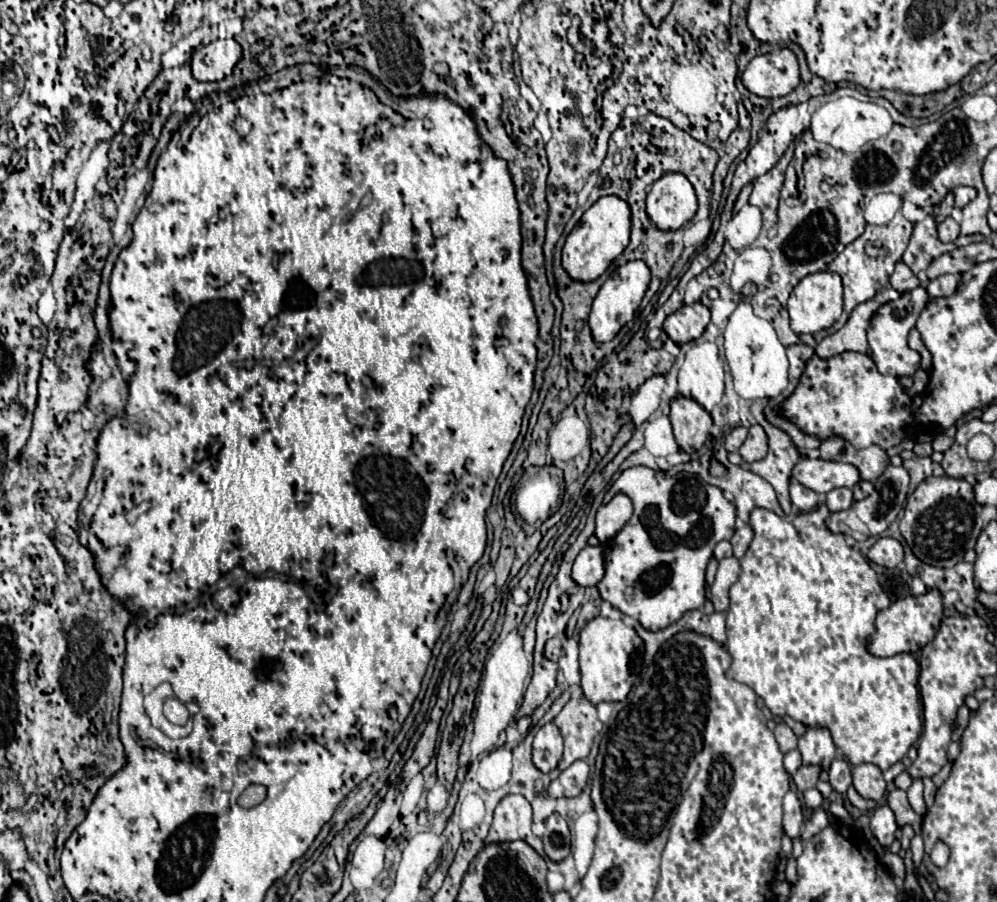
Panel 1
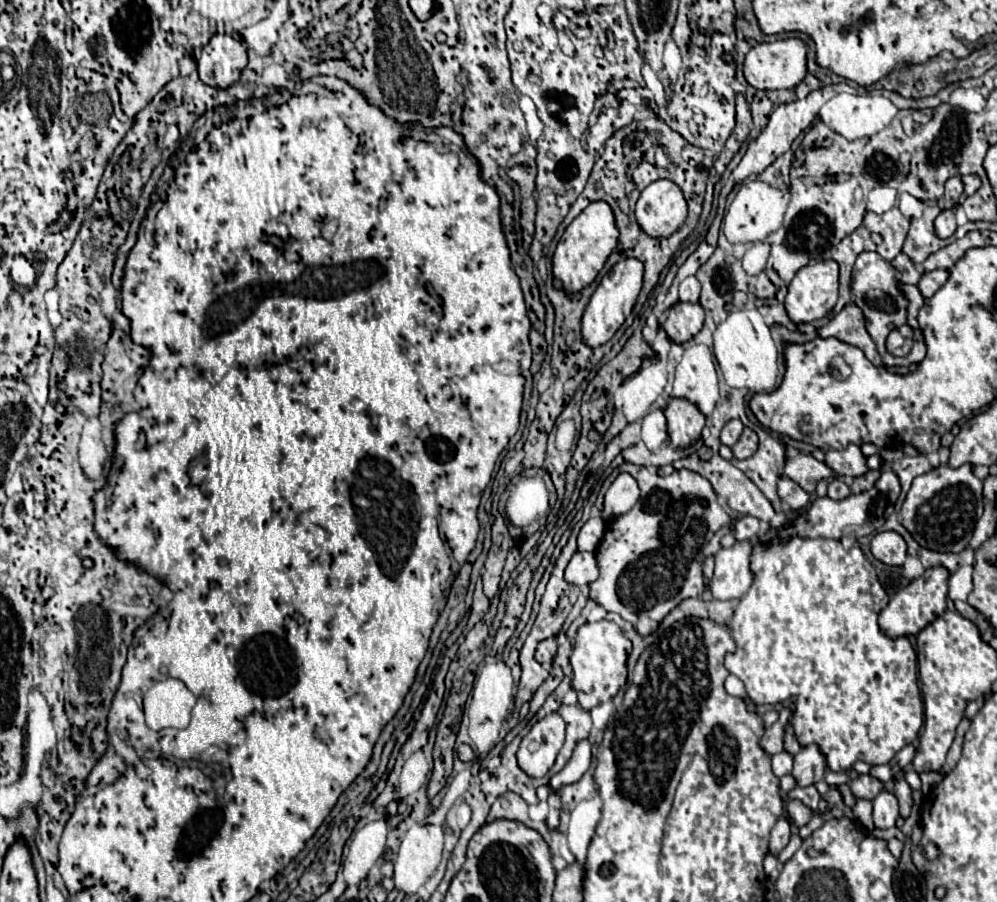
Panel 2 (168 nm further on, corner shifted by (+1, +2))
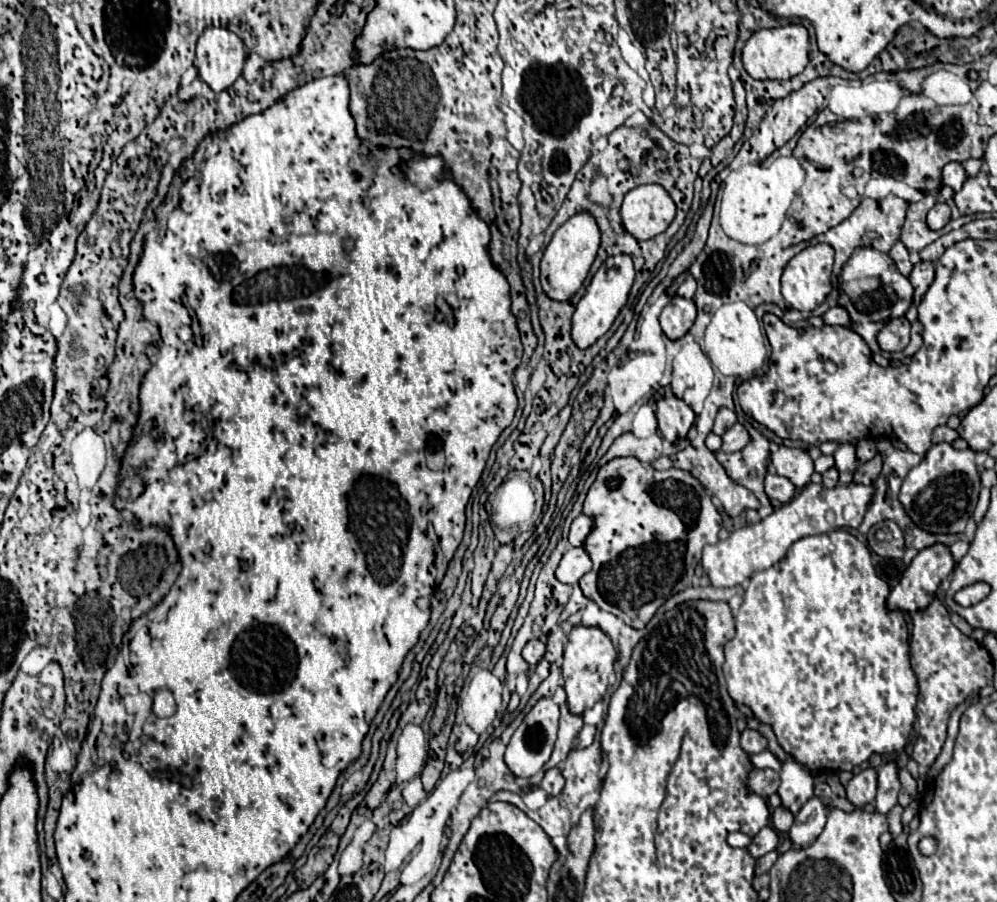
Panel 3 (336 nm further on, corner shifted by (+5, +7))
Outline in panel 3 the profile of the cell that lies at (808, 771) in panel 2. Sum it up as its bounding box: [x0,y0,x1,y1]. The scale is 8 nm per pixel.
[777,757,813,815]

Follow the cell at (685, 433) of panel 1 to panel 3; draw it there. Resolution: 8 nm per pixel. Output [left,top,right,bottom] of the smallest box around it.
[655,395,695,443]

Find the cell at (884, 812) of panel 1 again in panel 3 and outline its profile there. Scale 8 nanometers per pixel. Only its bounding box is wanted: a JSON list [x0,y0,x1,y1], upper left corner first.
[875,761,901,815]

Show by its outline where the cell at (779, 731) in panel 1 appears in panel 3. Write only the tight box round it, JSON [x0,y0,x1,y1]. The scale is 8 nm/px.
[741,729,767,753]

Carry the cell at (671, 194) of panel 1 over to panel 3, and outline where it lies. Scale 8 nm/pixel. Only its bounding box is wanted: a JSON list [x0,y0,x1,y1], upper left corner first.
[621,185,675,239]

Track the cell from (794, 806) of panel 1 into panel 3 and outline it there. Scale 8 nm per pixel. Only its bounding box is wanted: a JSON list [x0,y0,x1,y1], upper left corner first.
[747,827,779,859]

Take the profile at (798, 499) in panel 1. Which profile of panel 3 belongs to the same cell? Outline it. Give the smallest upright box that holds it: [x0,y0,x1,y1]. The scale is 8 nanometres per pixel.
[765,475,795,503]

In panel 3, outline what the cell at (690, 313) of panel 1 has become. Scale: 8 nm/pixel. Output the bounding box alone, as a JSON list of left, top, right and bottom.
[659,295,697,339]

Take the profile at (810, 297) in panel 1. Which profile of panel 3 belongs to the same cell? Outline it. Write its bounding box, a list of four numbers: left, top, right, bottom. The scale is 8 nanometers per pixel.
[781,243,833,311]

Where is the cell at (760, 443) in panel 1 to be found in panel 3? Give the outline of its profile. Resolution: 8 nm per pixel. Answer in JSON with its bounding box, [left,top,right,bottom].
[721,423,749,453]

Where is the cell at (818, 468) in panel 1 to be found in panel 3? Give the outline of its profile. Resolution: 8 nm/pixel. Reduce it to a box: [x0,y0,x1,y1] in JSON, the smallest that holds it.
[771,445,813,489]

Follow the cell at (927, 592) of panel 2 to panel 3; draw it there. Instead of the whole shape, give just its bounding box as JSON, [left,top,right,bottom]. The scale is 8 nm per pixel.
[887,543,955,613]

